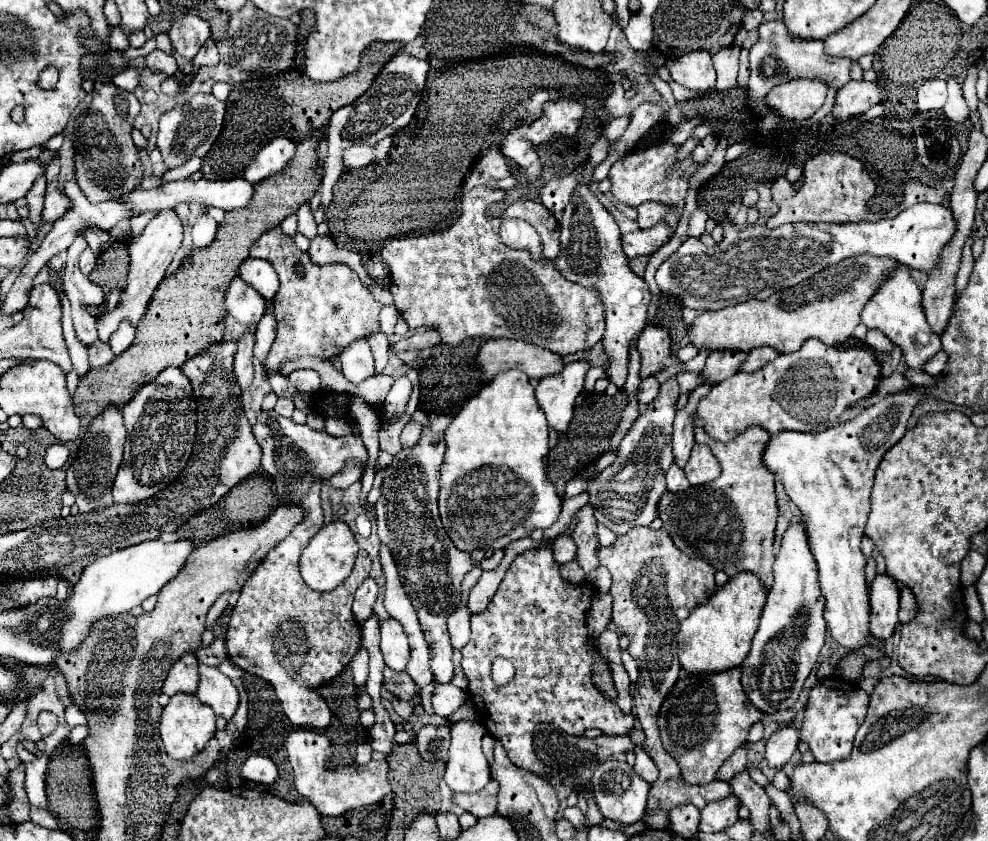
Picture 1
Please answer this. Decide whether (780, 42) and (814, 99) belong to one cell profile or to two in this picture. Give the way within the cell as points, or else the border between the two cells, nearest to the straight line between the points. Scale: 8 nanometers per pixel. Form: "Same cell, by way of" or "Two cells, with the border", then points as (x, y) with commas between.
Two cells, with the border (769, 109), (766, 107), (766, 95), (776, 85), (781, 85), (789, 80), (819, 77), (821, 80), (829, 83), (829, 87)

